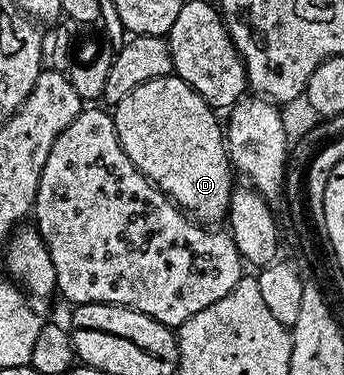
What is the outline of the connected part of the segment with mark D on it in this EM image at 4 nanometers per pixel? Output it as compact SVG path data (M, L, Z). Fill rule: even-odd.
M174 76L149 80L141 88L133 88L121 104L113 107L119 143L133 164L162 194L166 194L180 210L190 212L200 223L219 224L227 217L231 203L233 167L227 156L225 130L216 111L185 80Z

